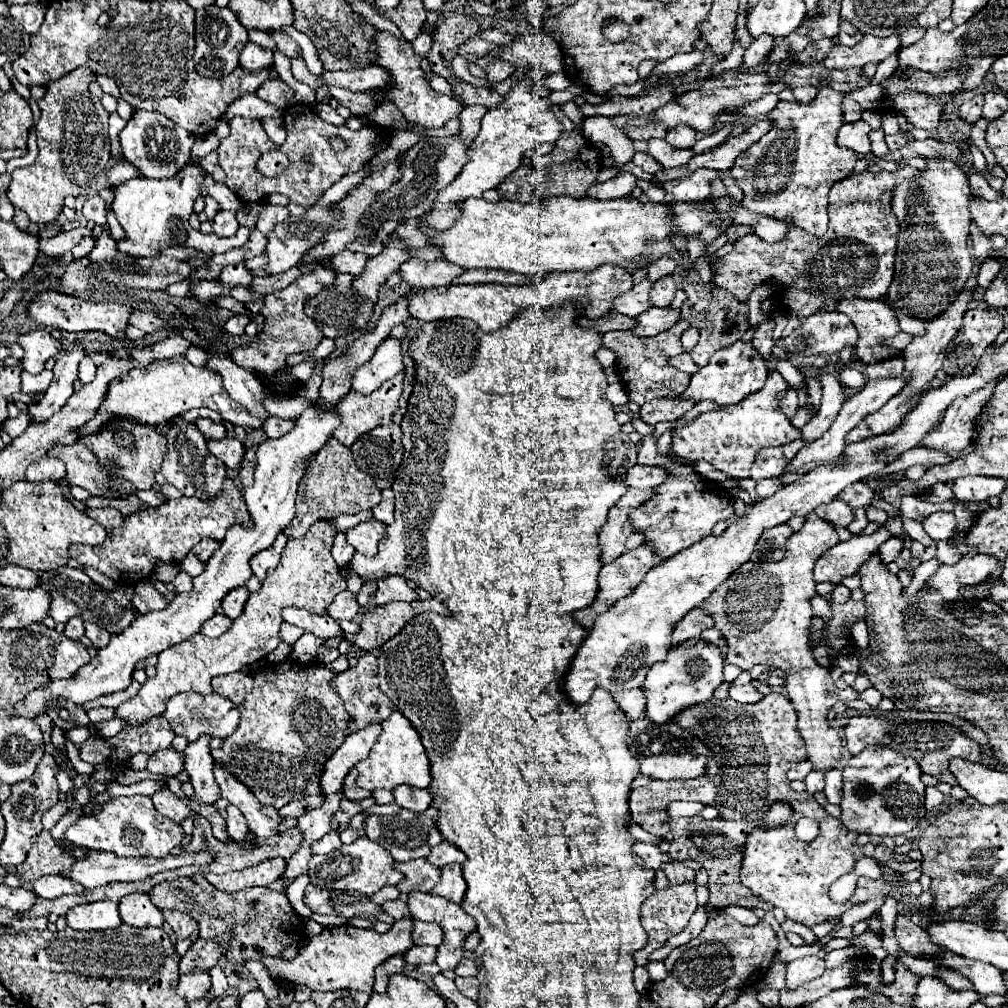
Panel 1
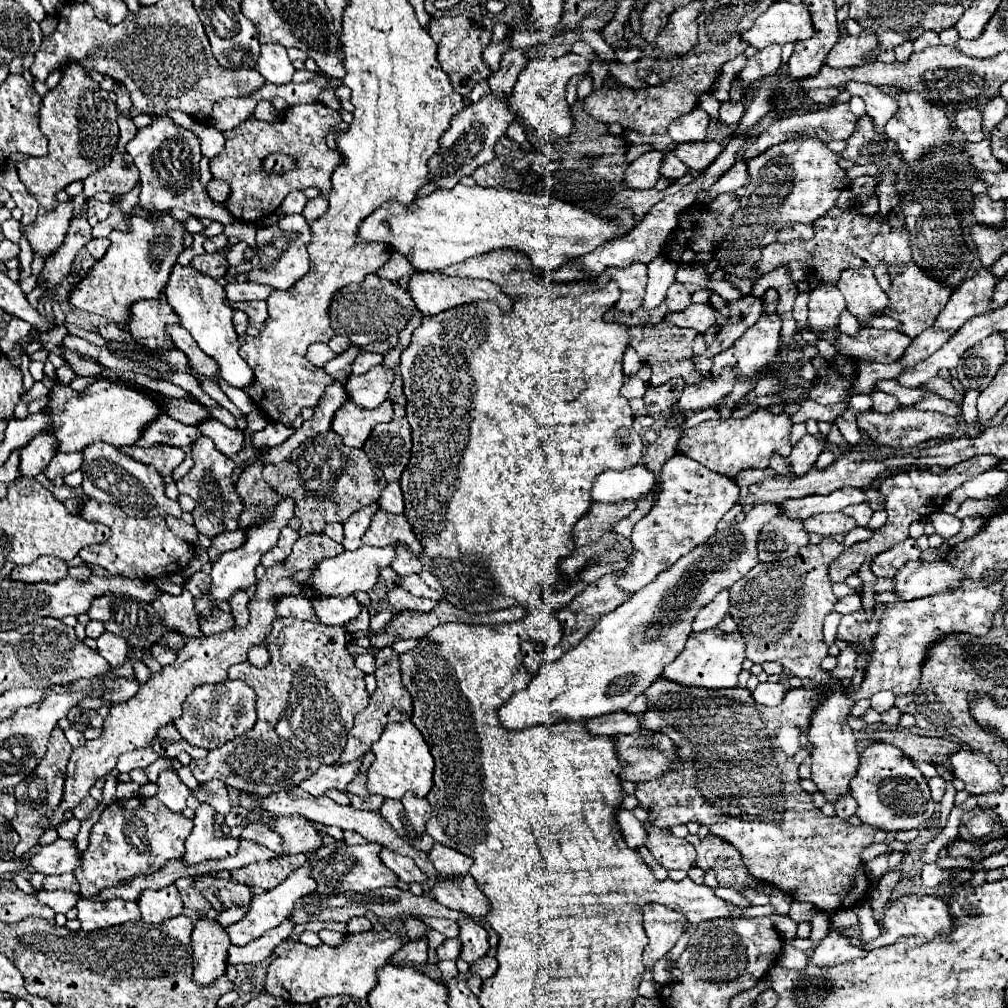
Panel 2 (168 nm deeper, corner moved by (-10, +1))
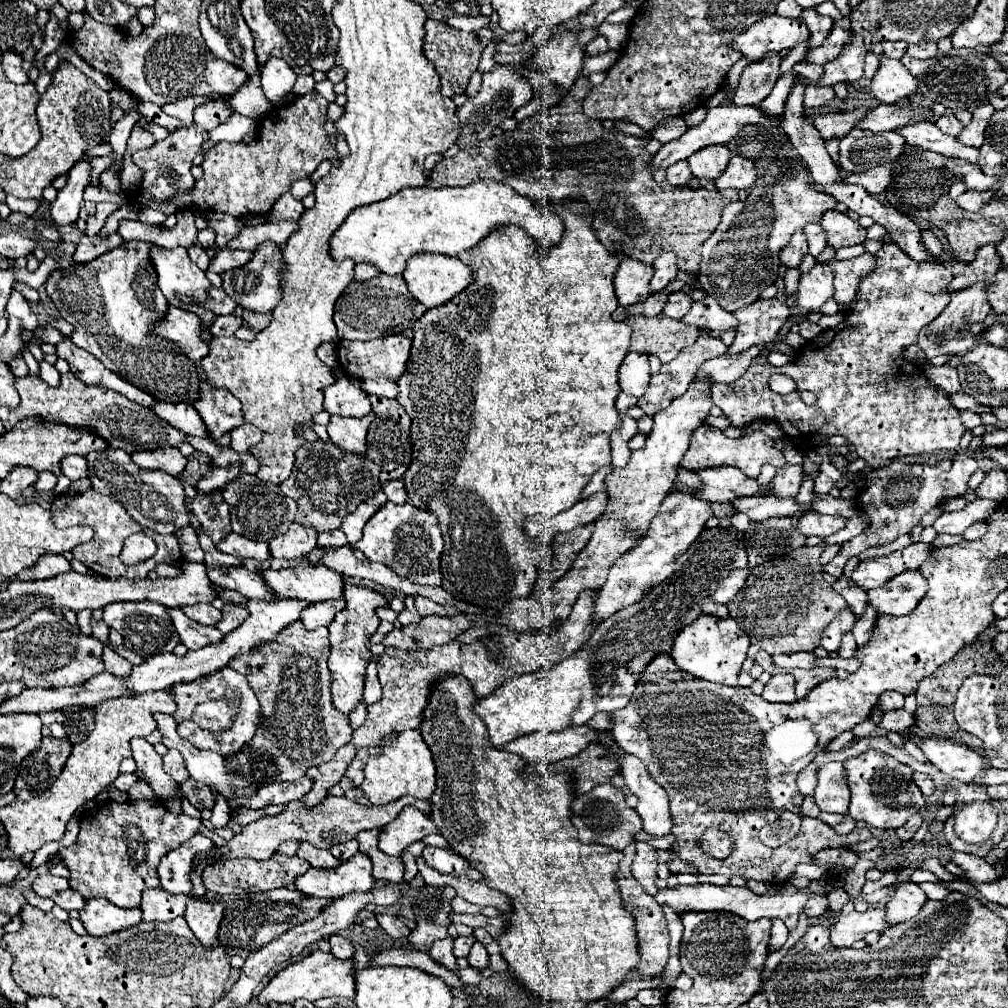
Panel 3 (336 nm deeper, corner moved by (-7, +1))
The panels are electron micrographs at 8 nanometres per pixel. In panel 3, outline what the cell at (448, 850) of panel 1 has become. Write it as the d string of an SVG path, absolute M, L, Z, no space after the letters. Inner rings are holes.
M424 847L422 857L430 867L446 875L465 875L474 881L483 881L484 876L468 865L464 857L454 853L452 849L438 849L438 847Z

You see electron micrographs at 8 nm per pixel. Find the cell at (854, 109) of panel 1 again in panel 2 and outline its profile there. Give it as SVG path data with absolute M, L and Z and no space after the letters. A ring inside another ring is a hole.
M839 103L835 107L829 107L829 109L821 109L821 111L813 111L813 113L797 113L797 115L783 115L781 119L775 119L761 135L757 135L753 141L751 141L751 147L747 151L743 151L743 157L755 157L759 153L763 153L769 145L773 143L781 143L781 141L787 141L787 139L793 139L793 137L799 137L799 135L819 135L821 139L827 139L827 141L833 141L833 139L847 139L853 129L855 129L855 121L857 117L849 111L849 103Z

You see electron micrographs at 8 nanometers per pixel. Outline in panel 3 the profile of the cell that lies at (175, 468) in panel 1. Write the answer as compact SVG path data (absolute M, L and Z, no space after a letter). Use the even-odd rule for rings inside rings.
M214 491L210 495L196 493L194 499L194 515L198 523L204 527L206 535L214 543L220 543L232 529L230 529L230 513L228 513L228 503L222 499L222 491Z

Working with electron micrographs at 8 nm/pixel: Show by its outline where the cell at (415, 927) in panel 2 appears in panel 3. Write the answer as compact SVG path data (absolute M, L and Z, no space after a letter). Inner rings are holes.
M376 915L376 921L392 939L402 939L402 937L410 935L410 929L400 919L396 919L392 915Z

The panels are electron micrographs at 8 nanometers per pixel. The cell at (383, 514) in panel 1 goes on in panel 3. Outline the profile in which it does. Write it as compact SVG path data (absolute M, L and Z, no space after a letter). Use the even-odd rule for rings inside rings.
M402 479L386 481L382 485L382 489L388 495L388 501L392 501L392 503L404 503L406 501L406 489L404 489L404 481Z

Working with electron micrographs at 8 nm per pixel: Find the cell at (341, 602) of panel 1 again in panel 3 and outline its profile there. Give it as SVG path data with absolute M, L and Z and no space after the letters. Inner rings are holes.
M328 599L328 601L320 601L314 603L312 607L308 607L308 611L302 613L302 623L308 631L314 631L318 627L328 627L334 619L334 615L338 611L342 611L344 607L344 599Z

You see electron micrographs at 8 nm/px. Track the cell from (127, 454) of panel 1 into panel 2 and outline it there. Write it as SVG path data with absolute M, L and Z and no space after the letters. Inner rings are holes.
M125 445L121 451L135 461L141 461L145 465L153 465L159 475L169 475L183 459L185 451L171 445L153 445L153 447L139 447L139 445Z

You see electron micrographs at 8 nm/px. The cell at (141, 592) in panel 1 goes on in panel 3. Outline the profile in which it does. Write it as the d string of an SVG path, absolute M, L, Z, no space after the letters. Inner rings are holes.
M168 609L174 627L180 635L180 641L188 647L188 649L200 649L206 647L208 643L216 643L220 637L224 637L216 627L204 627L192 619L188 619L180 609Z

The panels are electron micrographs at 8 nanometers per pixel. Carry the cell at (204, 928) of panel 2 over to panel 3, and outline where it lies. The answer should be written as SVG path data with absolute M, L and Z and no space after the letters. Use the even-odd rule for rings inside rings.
M188 897L188 909L186 909L186 923L196 933L196 937L204 943L204 947L216 947L216 931L222 919L224 907L218 901L204 901L196 897Z

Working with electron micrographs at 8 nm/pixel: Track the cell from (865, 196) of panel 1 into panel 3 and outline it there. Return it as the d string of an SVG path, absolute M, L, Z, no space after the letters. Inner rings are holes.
M828 211L820 223L826 229L828 245L834 247L834 249L840 249L840 247L846 247L846 245L864 243L866 229L858 221L852 221L844 213Z

